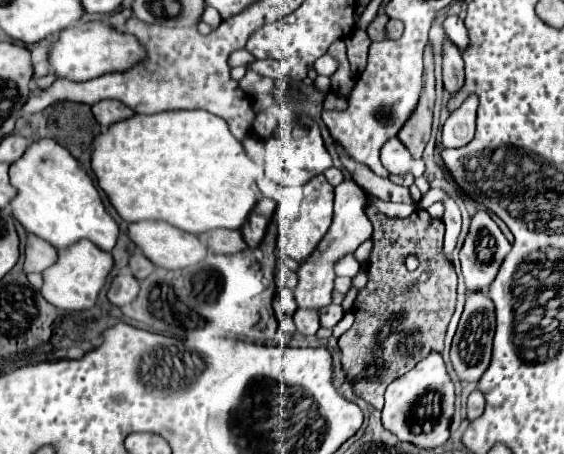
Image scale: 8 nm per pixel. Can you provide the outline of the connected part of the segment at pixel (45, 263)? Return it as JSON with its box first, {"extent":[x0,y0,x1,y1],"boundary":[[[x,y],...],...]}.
{"extent":[25,233,57,273],"boundary":[[[27,233],[27,245],[25,245],[25,273],[41,273],[43,269],[51,267],[57,261],[57,249],[51,247],[41,237],[35,237],[33,233]]]}

